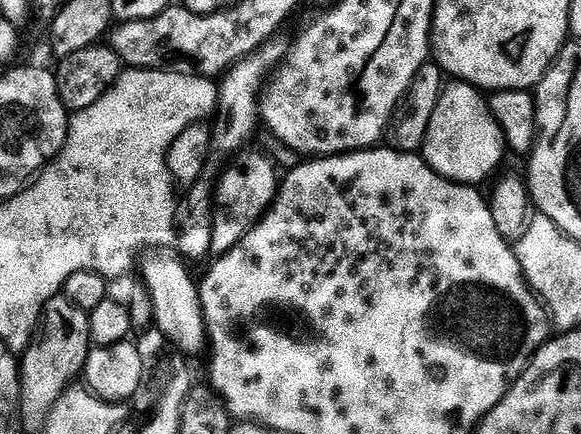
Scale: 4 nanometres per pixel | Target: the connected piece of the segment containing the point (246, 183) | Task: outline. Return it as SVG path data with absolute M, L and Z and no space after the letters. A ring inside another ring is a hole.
M239 154L235 163L226 172L223 170L217 180L211 241L211 252L215 256L227 255L257 225L278 196L280 175L275 164L265 154L246 154Z

